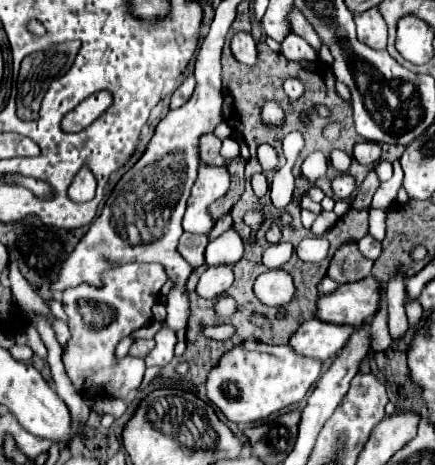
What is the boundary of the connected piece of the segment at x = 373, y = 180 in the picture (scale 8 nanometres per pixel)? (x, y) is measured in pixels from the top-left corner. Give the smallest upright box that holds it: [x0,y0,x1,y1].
[351,171,379,209]

